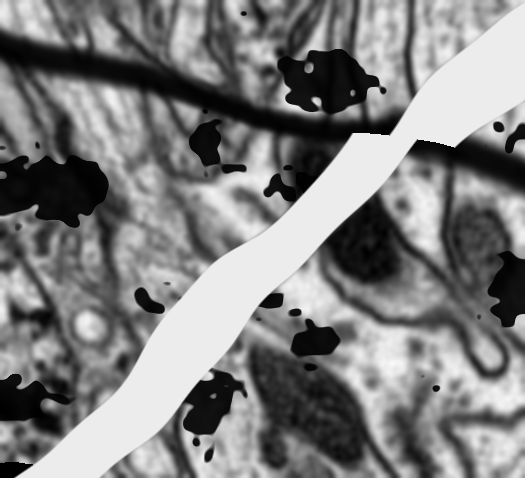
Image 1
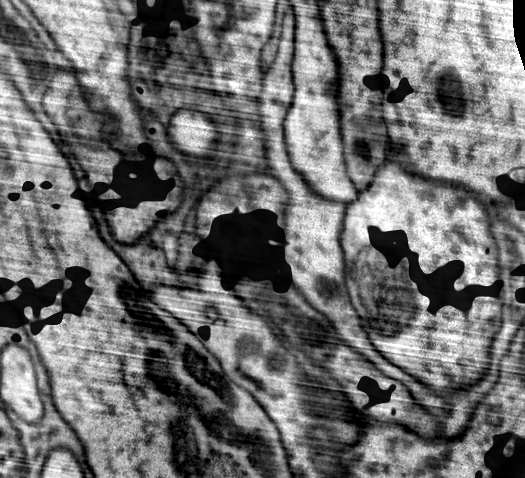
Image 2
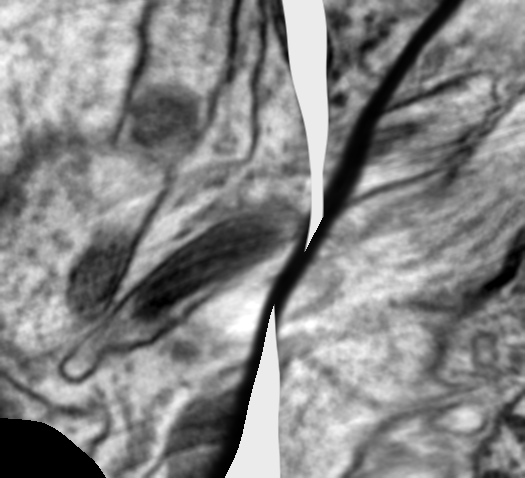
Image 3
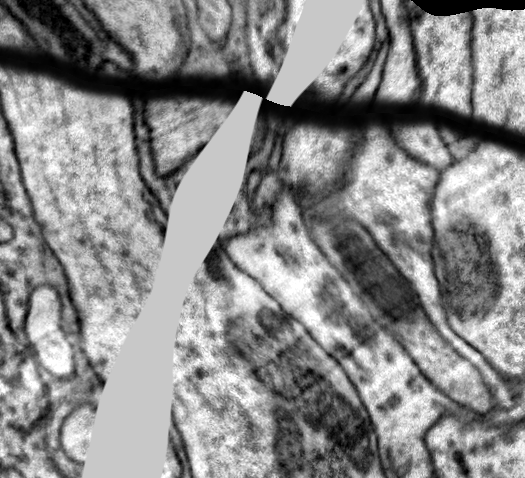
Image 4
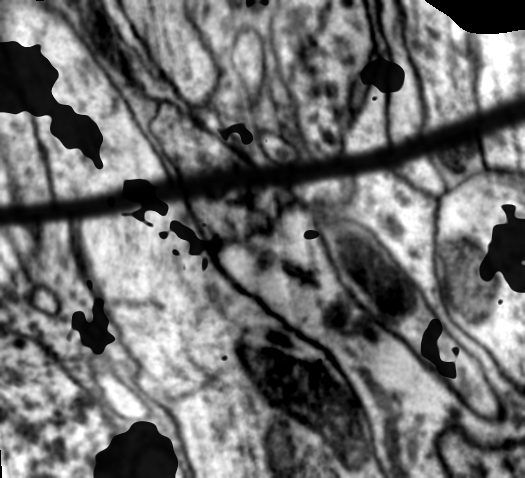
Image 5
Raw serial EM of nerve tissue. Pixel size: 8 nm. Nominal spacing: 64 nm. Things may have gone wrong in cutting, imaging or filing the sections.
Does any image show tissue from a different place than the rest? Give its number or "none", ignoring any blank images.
none

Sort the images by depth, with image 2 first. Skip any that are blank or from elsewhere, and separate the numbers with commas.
2, 4, 5, 3, 1

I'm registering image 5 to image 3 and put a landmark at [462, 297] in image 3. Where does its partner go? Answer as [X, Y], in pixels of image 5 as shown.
[107, 284]

